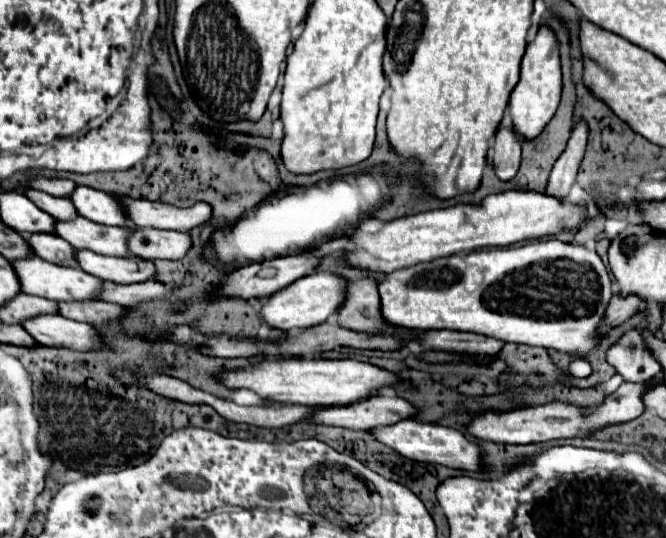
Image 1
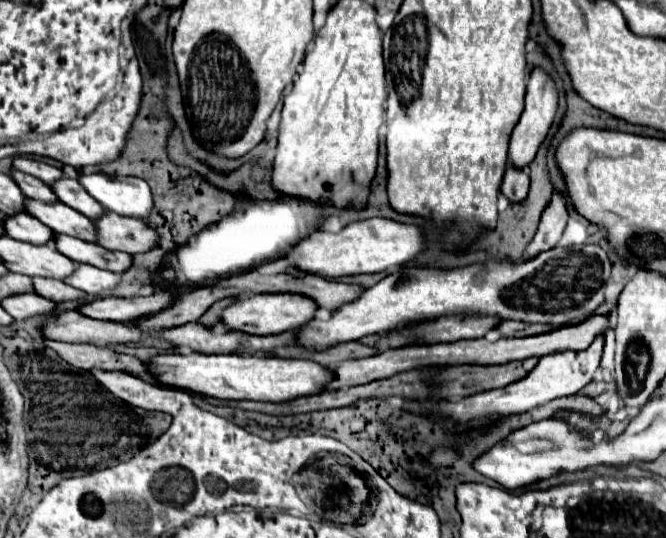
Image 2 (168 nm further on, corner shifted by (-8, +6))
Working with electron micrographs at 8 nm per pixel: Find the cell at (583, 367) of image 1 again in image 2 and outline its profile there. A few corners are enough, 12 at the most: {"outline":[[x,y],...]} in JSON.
{"outline":[[605,336],[539,358],[527,378],[459,402],[407,402],[453,422],[521,414],[573,396],[599,368]]}

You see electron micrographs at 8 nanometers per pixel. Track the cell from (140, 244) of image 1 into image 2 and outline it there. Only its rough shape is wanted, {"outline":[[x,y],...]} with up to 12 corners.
{"outline":[[103,212],[93,220],[95,244],[139,254],[157,232],[139,218]]}

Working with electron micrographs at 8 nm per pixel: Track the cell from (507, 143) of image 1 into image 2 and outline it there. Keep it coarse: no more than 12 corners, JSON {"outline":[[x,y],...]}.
{"outline":[[507,168],[501,192],[523,202],[529,192],[527,170]]}

